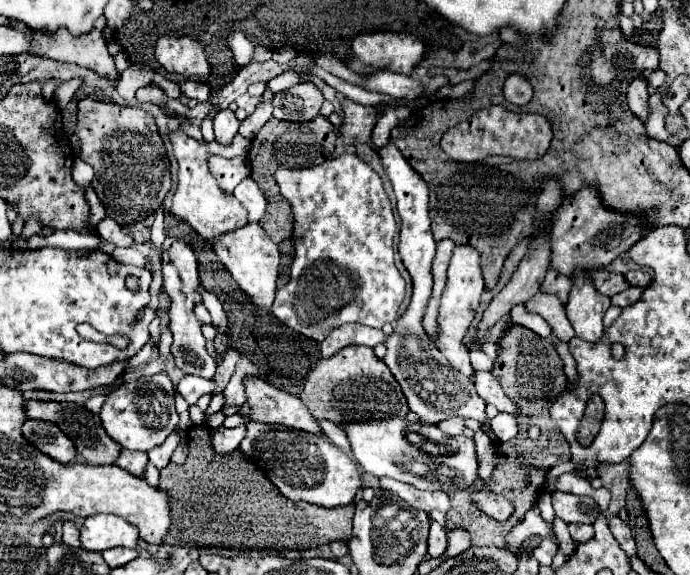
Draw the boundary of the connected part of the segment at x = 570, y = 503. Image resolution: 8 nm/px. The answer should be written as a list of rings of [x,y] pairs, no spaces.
[[[553,494],[553,508],[555,516],[577,524],[593,524],[599,510],[593,500],[575,494]]]

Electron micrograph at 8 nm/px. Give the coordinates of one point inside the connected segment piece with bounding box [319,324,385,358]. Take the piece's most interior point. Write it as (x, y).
(348, 334)

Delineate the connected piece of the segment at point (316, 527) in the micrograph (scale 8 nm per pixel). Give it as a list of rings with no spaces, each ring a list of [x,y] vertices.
[[[207,424],[191,426],[187,430],[189,438],[189,456],[183,466],[169,464],[159,478],[159,488],[169,494],[171,502],[171,526],[167,534],[163,536],[163,544],[171,546],[191,546],[191,548],[235,548],[235,550],[263,550],[263,548],[275,548],[275,550],[303,550],[313,548],[321,544],[329,544],[333,540],[347,542],[351,536],[351,520],[353,520],[353,506],[337,506],[337,508],[323,508],[315,504],[305,502],[293,502],[285,498],[277,486],[257,468],[257,466],[241,466],[241,460],[245,460],[239,452],[229,454],[235,460],[219,460],[227,454],[213,452],[211,446],[211,430]]]

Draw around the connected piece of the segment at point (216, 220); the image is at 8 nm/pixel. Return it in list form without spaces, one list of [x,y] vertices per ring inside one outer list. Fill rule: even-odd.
[[[175,130],[169,132],[169,140],[173,146],[173,154],[177,158],[179,164],[179,182],[177,182],[177,190],[173,194],[173,206],[171,212],[185,220],[195,232],[199,232],[199,236],[203,236],[207,242],[211,242],[211,238],[229,232],[229,230],[237,230],[241,226],[245,226],[247,220],[247,210],[243,208],[243,204],[233,196],[227,194],[219,188],[217,180],[213,178],[213,174],[207,168],[207,158],[211,155],[220,155],[225,158],[233,158],[237,156],[246,157],[249,152],[249,140],[245,140],[241,134],[236,134],[235,140],[229,146],[221,146],[217,142],[197,142],[191,136],[185,136],[185,130]]]

